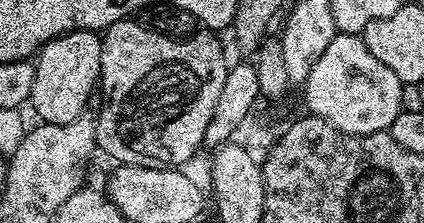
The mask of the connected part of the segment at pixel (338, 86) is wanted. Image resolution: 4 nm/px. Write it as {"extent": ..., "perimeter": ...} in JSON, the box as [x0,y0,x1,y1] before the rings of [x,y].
{"extent":[305,33,404,135],"perimeter":[[[339,33],[325,47],[325,52],[313,71],[309,71],[305,82],[307,88],[306,112],[313,117],[320,117],[337,127],[343,133],[369,135],[390,130],[391,124],[404,108],[404,82],[400,81],[381,59],[373,56],[373,51],[365,47],[362,36]]]}

